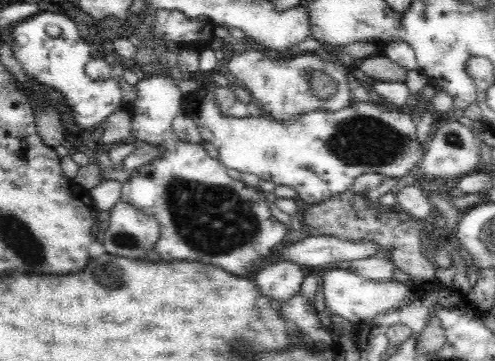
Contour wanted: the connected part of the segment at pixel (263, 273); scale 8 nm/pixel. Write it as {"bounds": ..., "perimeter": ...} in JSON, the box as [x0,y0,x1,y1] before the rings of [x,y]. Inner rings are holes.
{"bounds":[253,263,306,304],"perimeter":[[[278,263],[258,271],[253,281],[259,294],[278,304],[298,294],[306,273],[295,264]]]}

